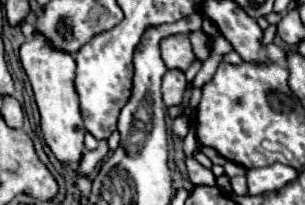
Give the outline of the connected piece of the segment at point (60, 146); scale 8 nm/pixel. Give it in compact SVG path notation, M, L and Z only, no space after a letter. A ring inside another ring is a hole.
M35 34L29 42L21 46L21 64L25 68L25 74L31 82L35 102L41 114L41 132L45 138L45 144L51 148L55 158L61 164L75 164L81 160L85 146L83 146L83 120L79 112L79 98L75 92L75 60L71 54L65 54L61 50L53 50L45 38Z

